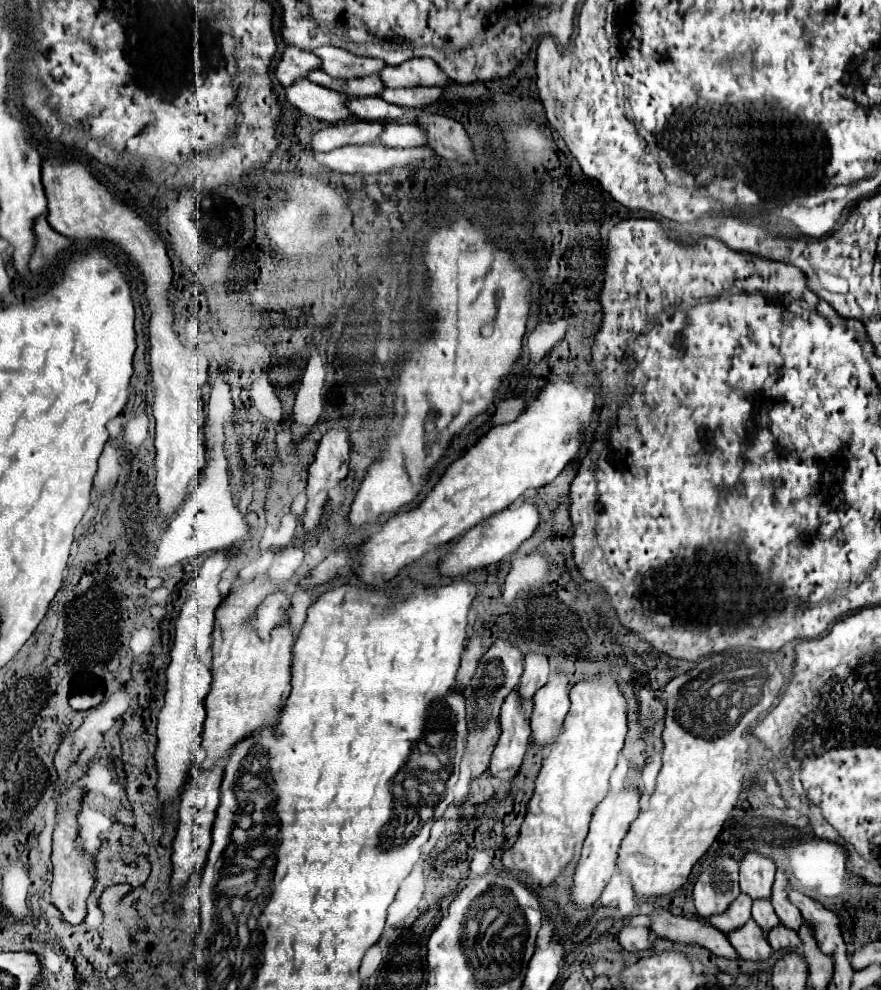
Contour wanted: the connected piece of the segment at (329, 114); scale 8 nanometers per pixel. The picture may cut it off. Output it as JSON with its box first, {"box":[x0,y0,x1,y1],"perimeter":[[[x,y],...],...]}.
{"box":[286,79,352,125],"perimeter":[[[300,79],[292,87],[286,87],[286,99],[296,109],[332,125],[352,119],[352,111],[346,107],[348,95],[326,89],[310,79]]]}

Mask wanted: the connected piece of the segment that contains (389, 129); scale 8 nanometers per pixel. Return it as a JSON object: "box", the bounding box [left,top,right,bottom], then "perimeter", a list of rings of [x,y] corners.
{"box":[380,123,426,147],"perimeter":[[[388,123],[380,141],[388,147],[422,147],[426,145],[426,131],[416,125]]]}

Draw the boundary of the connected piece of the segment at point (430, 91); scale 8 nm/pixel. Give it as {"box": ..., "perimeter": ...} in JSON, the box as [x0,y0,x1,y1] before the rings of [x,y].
{"box":[380,87,444,109],"perimeter":[[[414,87],[414,89],[386,89],[380,97],[388,103],[408,107],[408,109],[422,109],[440,101],[444,89],[442,87]]]}

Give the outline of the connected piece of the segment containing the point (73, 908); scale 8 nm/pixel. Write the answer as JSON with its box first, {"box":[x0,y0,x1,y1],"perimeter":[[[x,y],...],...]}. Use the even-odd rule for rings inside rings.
{"box":[50,805,94,925],"perimeter":[[[74,805],[74,809],[70,807],[62,807],[58,809],[58,823],[54,829],[54,853],[52,853],[52,863],[54,863],[54,881],[50,885],[50,901],[56,909],[60,909],[62,917],[72,923],[78,925],[84,921],[86,917],[86,899],[92,891],[94,885],[94,875],[92,875],[92,863],[84,857],[84,851],[76,845],[76,821],[66,821],[70,817],[70,813],[78,813],[80,809]]]}

